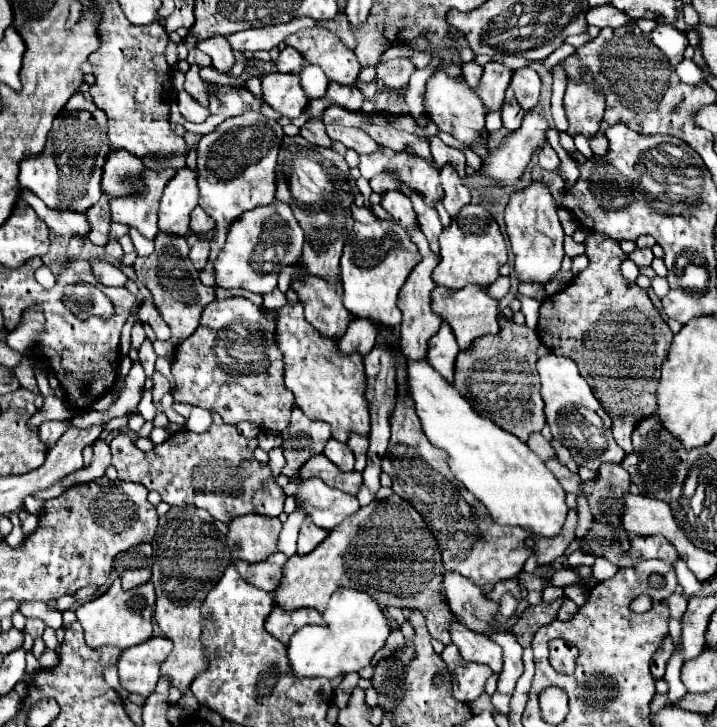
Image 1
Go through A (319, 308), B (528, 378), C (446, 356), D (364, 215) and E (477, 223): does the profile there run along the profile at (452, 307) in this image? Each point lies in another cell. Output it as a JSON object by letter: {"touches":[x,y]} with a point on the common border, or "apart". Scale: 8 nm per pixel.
{"A":"apart","B":{"touches":[479,337]},"C":{"touches":[452,332]},"D":"apart","E":{"touches":[462,287]}}

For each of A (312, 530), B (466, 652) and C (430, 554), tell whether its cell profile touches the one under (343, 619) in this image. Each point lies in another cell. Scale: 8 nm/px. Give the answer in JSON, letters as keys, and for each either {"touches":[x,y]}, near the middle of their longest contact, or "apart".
{"A":"apart","B":"apart","C":{"touches":[356,590]}}

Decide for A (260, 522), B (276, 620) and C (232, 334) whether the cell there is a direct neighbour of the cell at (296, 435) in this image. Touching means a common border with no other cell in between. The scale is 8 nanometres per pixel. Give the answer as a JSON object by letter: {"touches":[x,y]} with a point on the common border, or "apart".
{"A":"apart","B":"apart","C":{"touches":[289,420]}}

